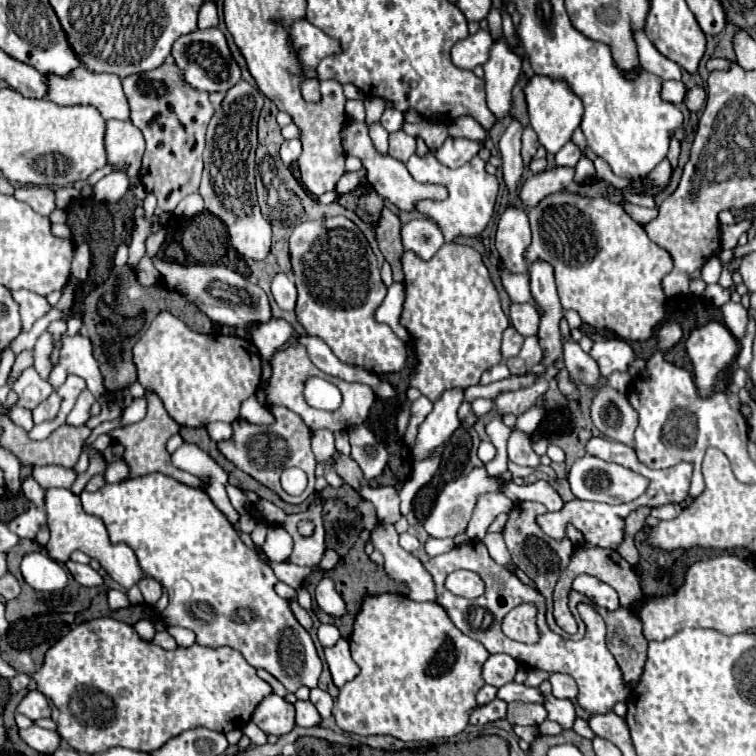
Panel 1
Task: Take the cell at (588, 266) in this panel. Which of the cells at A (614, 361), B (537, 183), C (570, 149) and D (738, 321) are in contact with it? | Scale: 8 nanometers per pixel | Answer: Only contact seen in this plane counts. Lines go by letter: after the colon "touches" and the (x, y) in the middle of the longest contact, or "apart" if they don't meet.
A: touches (621, 338)
B: touches (550, 194)
C: apart
D: apart

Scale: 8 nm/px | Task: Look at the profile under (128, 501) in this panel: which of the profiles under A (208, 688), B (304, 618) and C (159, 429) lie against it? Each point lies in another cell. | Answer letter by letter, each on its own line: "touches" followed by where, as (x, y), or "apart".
A: touches (232, 648)
B: touches (296, 617)
C: touches (168, 476)

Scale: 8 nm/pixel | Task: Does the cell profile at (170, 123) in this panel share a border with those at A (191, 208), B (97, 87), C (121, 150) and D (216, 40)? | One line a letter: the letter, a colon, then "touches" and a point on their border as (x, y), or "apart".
A: touches (182, 199)
B: touches (126, 99)
C: touches (144, 140)
D: touches (187, 82)

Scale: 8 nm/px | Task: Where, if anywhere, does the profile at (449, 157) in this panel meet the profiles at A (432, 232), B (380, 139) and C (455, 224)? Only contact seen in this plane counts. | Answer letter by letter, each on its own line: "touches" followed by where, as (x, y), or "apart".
A: apart
B: apart
C: touches (449, 166)

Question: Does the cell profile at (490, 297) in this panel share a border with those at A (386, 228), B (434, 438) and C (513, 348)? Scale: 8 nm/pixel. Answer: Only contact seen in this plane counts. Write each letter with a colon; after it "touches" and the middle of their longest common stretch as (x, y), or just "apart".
A: touches (401, 266)
B: touches (447, 390)
C: touches (501, 342)

